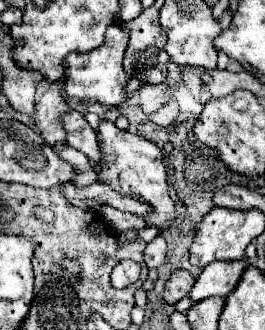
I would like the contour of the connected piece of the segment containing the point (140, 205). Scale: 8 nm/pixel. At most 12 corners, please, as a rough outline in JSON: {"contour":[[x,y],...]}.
{"contour":[[102,182],[60,186],[70,204],[97,212],[112,206],[144,216],[150,206],[120,196]]}

